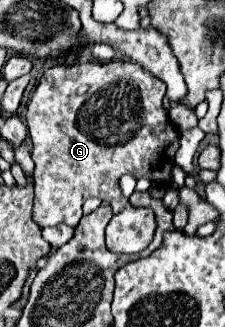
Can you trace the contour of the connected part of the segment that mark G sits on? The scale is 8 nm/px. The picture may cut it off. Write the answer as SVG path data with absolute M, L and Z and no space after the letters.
M113 60L107 64L83 62L75 66L57 64L49 68L27 106L27 128L33 140L33 162L35 162L35 202L33 220L45 226L77 226L77 200L87 200L91 196L103 198L113 206L113 218L107 224L107 248L117 254L137 254L149 246L153 240L157 222L151 208L135 208L129 198L121 194L119 178L123 174L133 174L137 178L145 176L153 184L169 184L171 170L175 166L173 156L179 148L179 132L169 122L163 108L165 84L151 72L141 68L137 62Z

